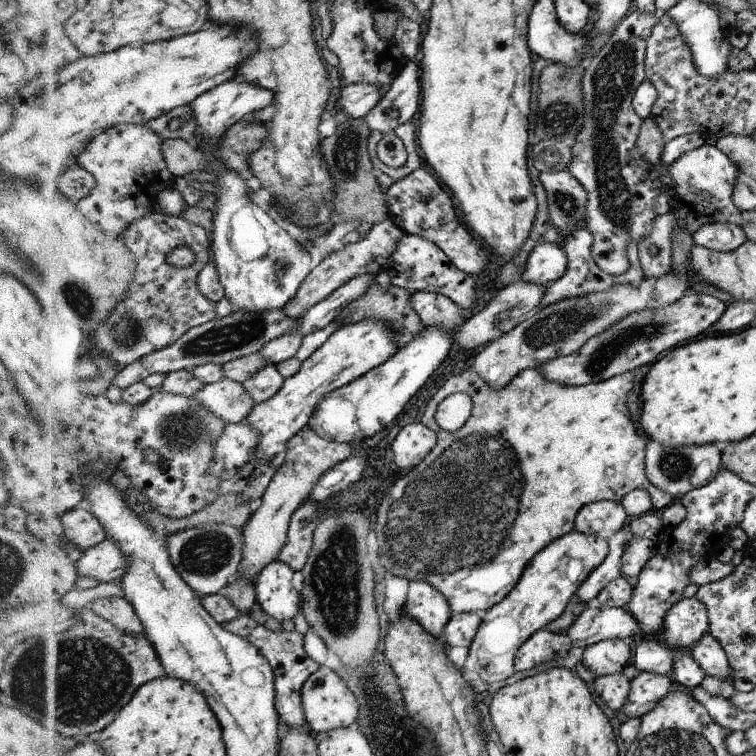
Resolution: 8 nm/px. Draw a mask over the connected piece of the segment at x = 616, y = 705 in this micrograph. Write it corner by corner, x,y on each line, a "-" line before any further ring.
617,672
595,677
593,686
596,695
604,700
614,712
616,710
620,712
628,702
632,684
622,672

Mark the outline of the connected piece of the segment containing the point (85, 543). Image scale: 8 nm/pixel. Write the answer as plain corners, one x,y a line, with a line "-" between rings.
90,508
70,510
63,517
63,522
66,528
65,541
83,551
88,551
108,537
108,530

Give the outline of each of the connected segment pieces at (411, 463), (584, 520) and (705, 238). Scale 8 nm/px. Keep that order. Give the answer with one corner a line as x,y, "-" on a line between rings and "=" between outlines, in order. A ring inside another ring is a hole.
422,423
404,426
392,442
396,470
406,472
416,467
438,445
437,441
437,432
=
596,501
582,508
575,530
587,535
609,538
628,524
629,518
621,502
=
710,223
693,234
693,242
715,251
733,251
747,241
744,229
734,223

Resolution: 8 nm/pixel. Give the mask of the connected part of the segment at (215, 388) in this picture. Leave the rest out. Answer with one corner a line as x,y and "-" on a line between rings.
210,382
197,397
227,424
246,422
258,404
246,385
238,382

